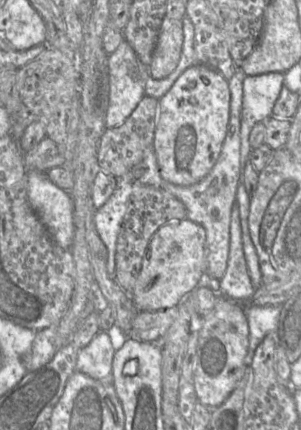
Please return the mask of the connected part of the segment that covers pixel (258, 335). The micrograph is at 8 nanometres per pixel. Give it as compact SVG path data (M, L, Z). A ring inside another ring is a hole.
M252 304L245 307L249 327L247 358L250 358L251 363L254 352L263 339L269 334L275 334L281 307L282 305L257 306Z

